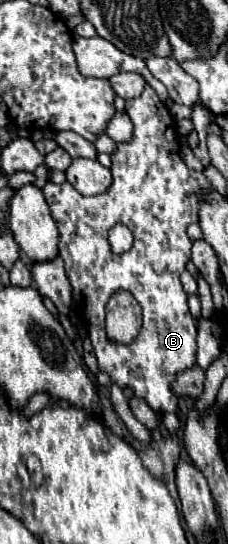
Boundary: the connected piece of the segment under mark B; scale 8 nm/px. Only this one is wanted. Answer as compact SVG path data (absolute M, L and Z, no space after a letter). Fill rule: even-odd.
M146 85L140 97L126 99L126 113L130 115L134 123L134 139L130 143L118 143L118 151L112 155L112 187L94 197L82 197L70 183L56 185L52 181L44 187L44 197L50 207L50 213L60 229L60 257L66 263L68 279L74 287L76 297L84 297L84 313L88 321L88 335L92 339L100 371L108 373L110 379L118 387L130 387L134 389L136 397L146 401L156 413L168 413L176 411L178 397L172 391L172 383L176 373L190 369L196 363L196 325L188 309L188 295L182 289L180 273L186 269L186 263L190 259L190 247L192 241L186 235L186 227L190 223L198 223L198 189L212 189L204 173L198 173L184 165L180 159L180 143L174 119L168 111L168 107L158 99L156 91ZM116 223L126 225L134 235L134 245L130 251L116 255L110 249L108 243L108 231ZM114 291L130 291L134 293L136 301L142 307L144 323L134 343L130 345L118 345L112 343L106 337L104 331L104 309L108 299Z

